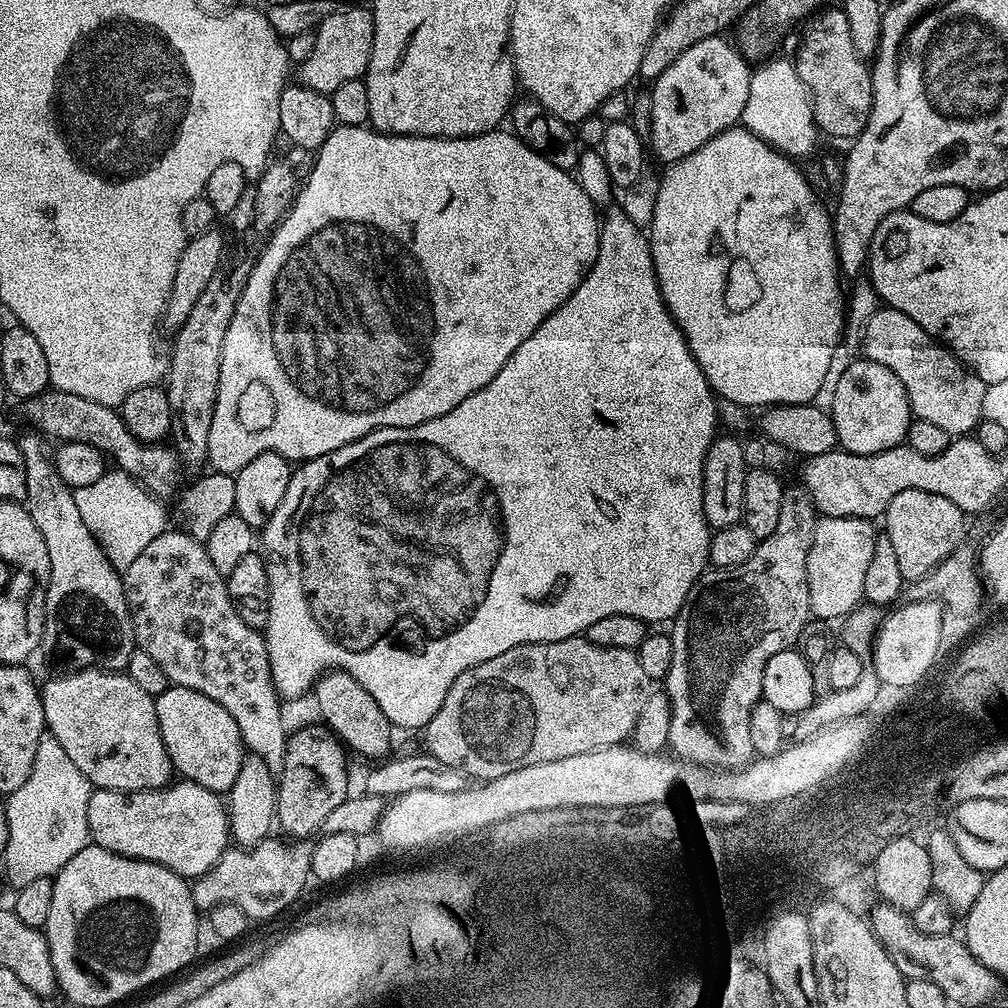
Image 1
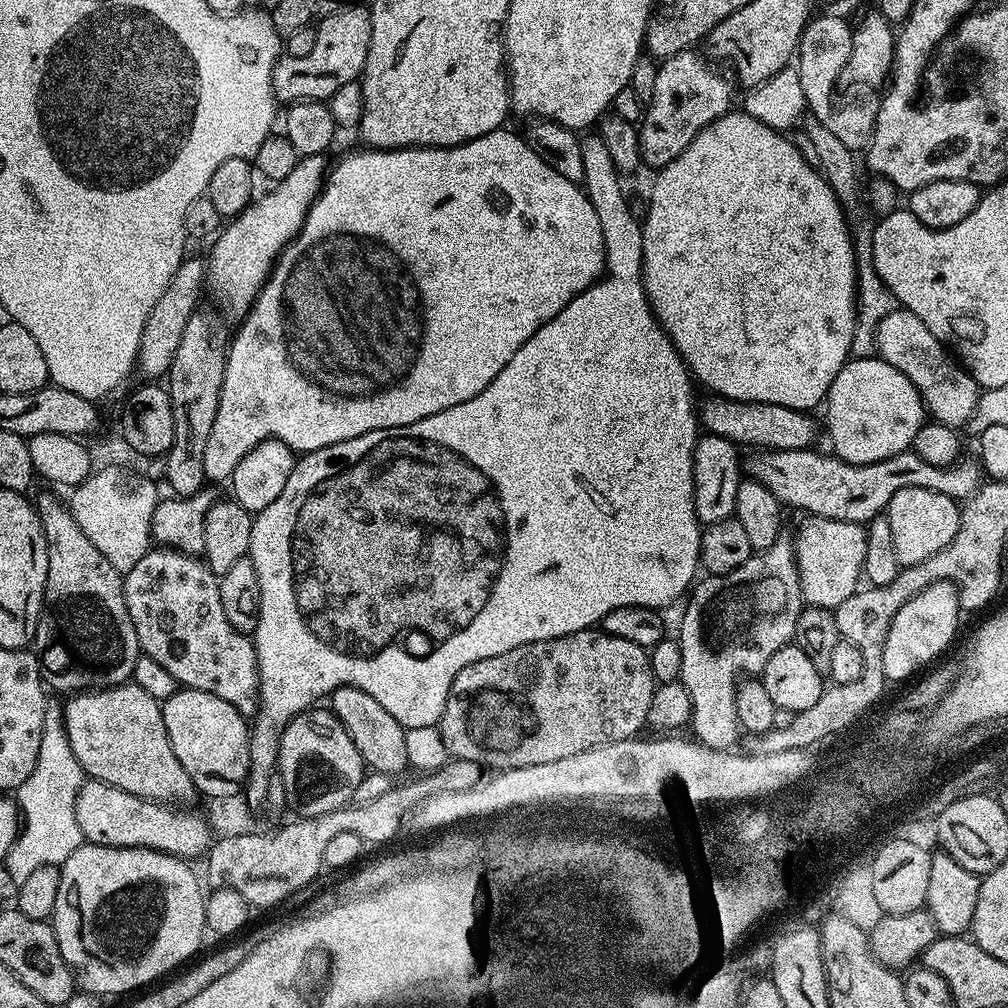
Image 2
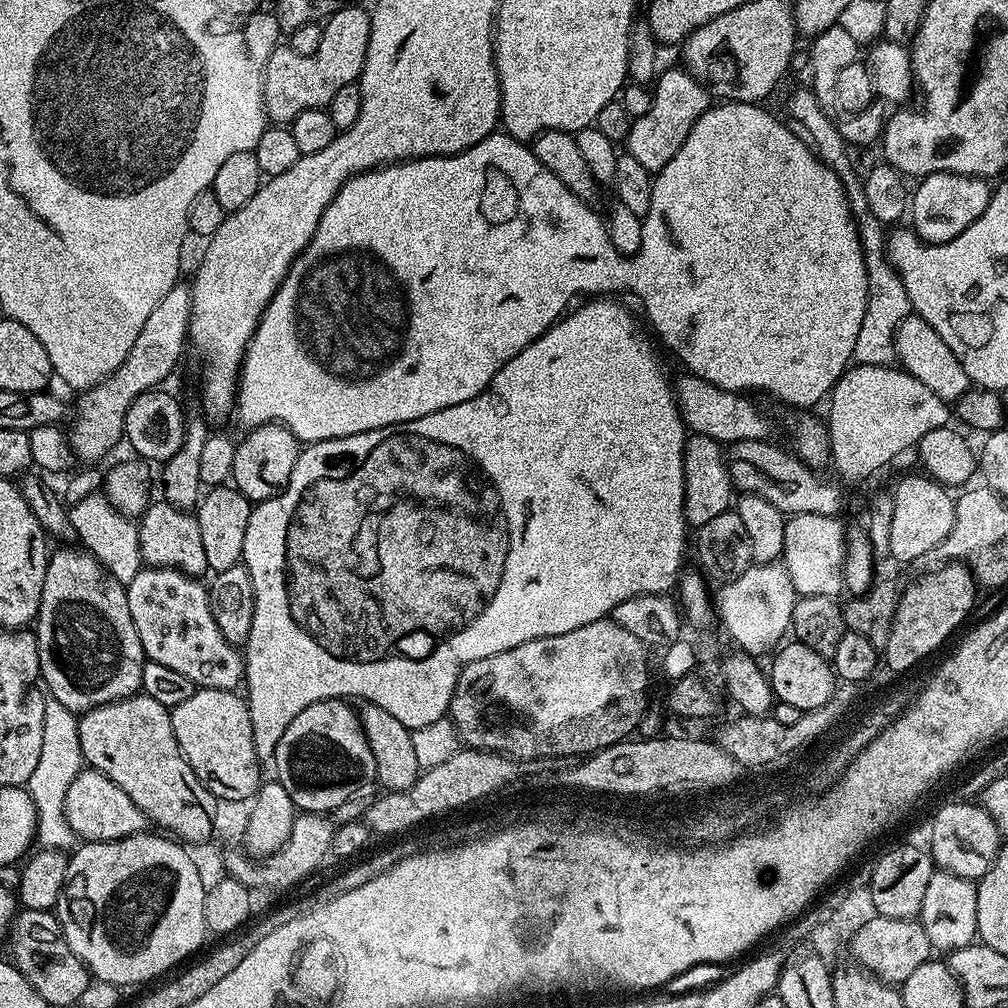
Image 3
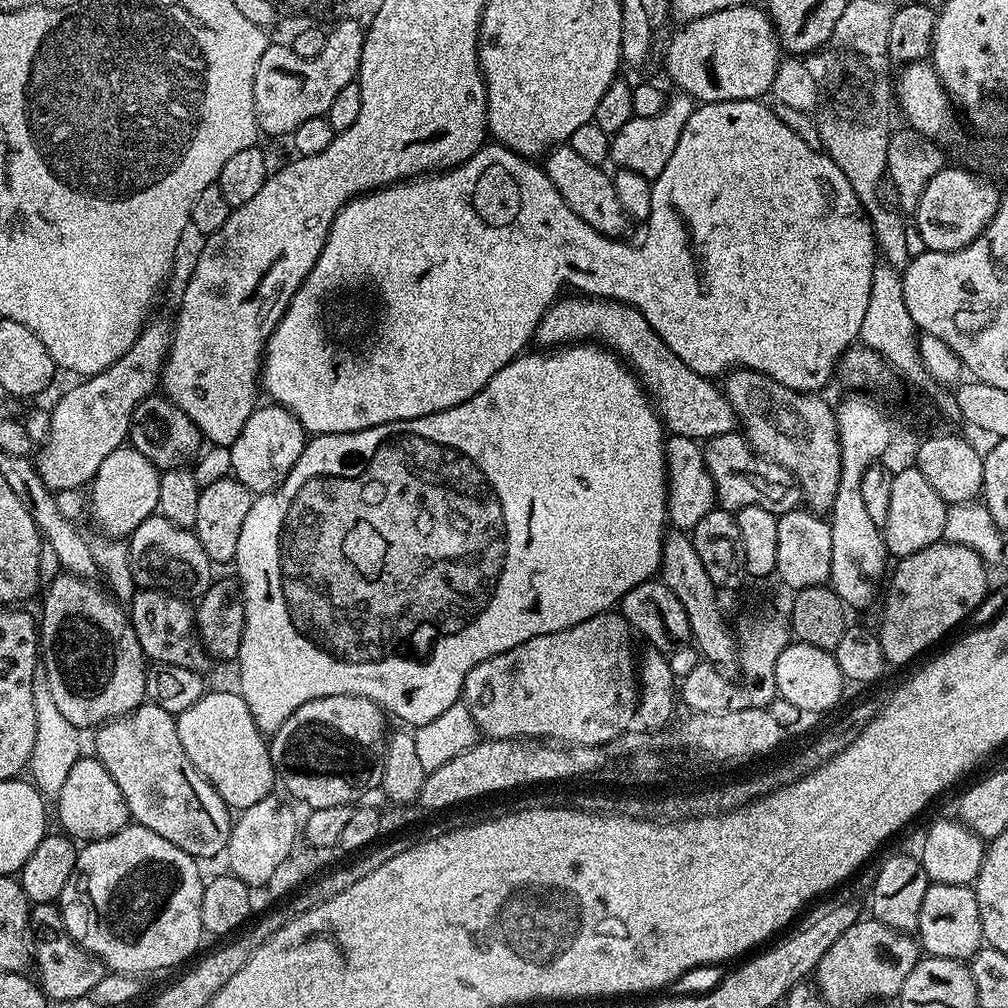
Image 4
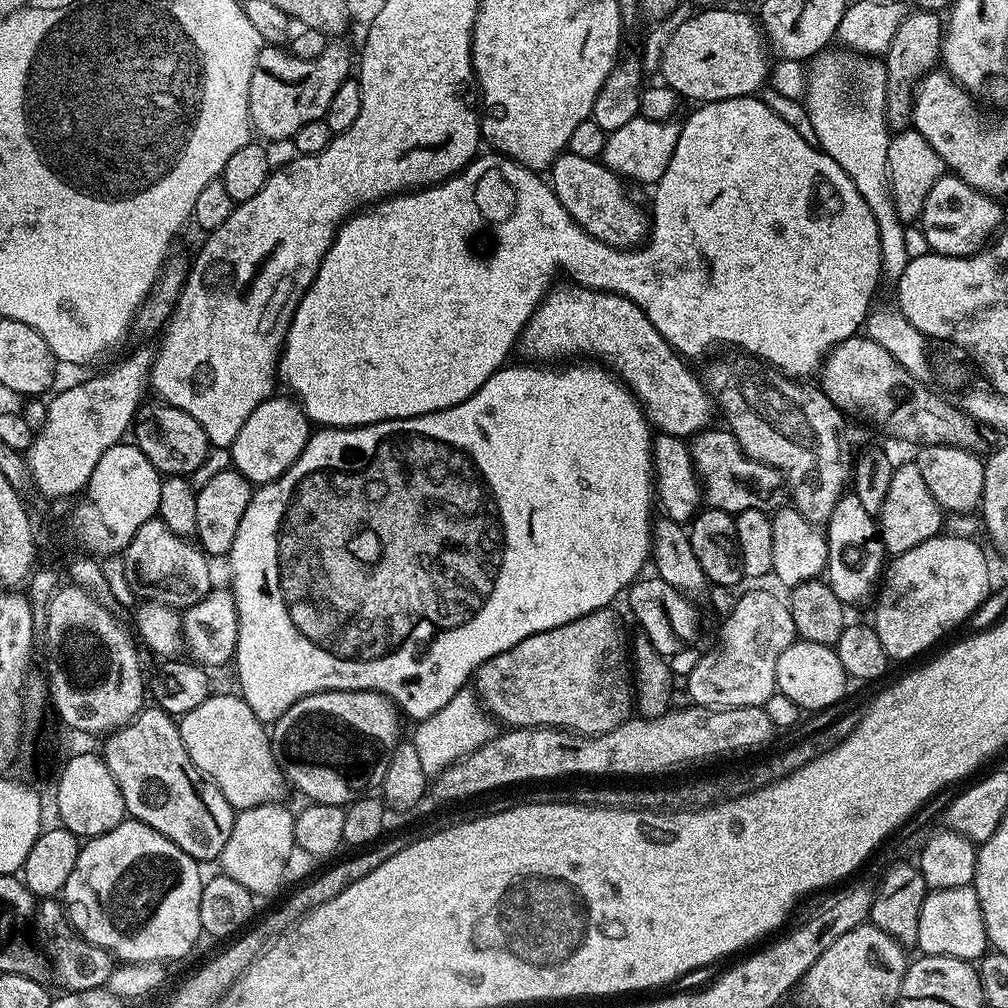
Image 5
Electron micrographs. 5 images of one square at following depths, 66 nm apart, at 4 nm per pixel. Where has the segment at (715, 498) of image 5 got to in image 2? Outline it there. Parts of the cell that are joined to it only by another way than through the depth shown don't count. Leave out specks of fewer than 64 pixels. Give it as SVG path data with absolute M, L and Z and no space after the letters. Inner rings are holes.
M803 448L802 450L756 450L751 454L745 455L742 460L742 468L751 479L762 482L774 498L782 506L788 504L792 508L801 508L804 514L808 516L821 516L831 520L845 520L851 524L867 525L868 521L873 520L876 516L881 515L887 509L890 498L898 494L898 490L907 488L921 488L922 490L934 490L938 494L946 494L950 499L963 502L969 496L975 495L982 485L982 469L975 459L967 460L961 458L954 464L942 466L930 466L918 454L911 450L894 454L882 461L876 461L868 465L852 465L846 461L840 460L835 454L823 456L822 453L816 452L812 448Z

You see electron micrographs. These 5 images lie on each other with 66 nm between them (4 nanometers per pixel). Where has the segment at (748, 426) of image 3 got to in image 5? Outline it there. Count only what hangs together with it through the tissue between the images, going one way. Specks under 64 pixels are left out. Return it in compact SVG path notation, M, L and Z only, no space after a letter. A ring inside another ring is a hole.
M564 282L561 288L553 287L551 291L544 296L534 310L532 317L528 320L528 324L521 332L518 341L518 352L521 352L525 356L525 361L528 362L546 362L542 360L564 360L567 356L597 356L605 369L611 370L622 381L625 388L636 397L640 403L640 407L643 409L644 416L647 418L649 425L657 433L666 436L679 436L681 438L691 438L698 432L703 432L705 428L709 427L713 423L712 412L714 416L714 401L711 396L708 395L707 389L704 387L701 377L696 376L687 368L685 357L681 356L675 348L672 348L666 342L666 338L662 338L662 334L658 334L658 330L650 322L650 318L646 318L646 314L634 301L628 300L625 296L619 296L616 292L596 292L592 288L584 287L580 282Z

